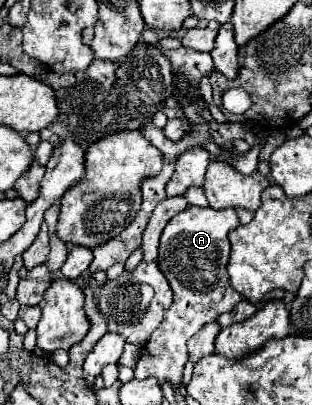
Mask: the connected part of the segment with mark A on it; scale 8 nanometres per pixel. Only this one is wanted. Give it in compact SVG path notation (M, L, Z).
M189 207L175 215L161 235L161 247L157 265L167 277L175 297L167 309L161 325L153 331L147 353L135 367L135 379L155 377L161 385L169 383L179 389L183 383L183 369L187 363L187 341L205 325L215 321L221 313L229 313L243 297L231 287L227 275L229 261L229 231L239 225L235 209L213 209L213 207Z

